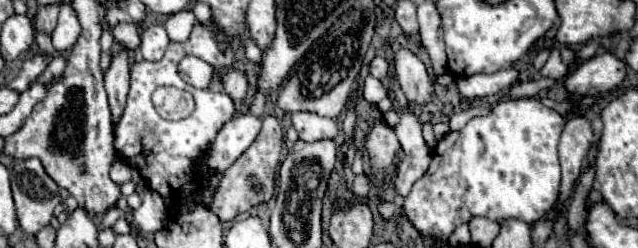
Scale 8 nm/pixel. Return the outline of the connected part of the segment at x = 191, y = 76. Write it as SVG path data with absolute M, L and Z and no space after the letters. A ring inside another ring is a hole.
M184 56L178 64L178 72L182 80L192 84L194 88L210 88L212 76L214 76L214 66L208 62L196 58L196 56Z

